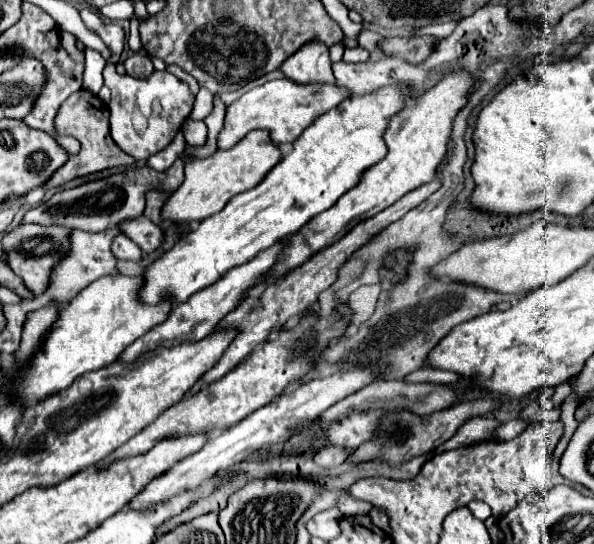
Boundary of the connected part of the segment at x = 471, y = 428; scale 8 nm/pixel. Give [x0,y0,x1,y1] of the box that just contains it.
[436,418,500,452]

